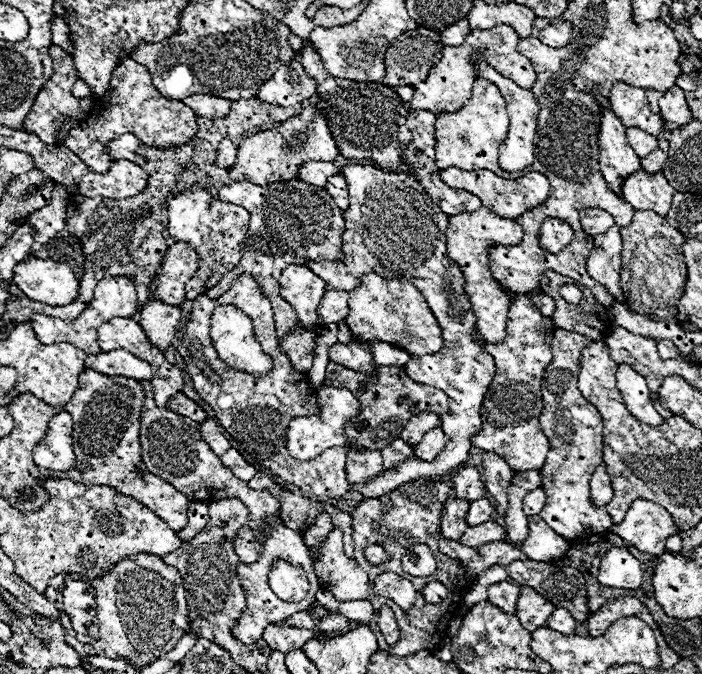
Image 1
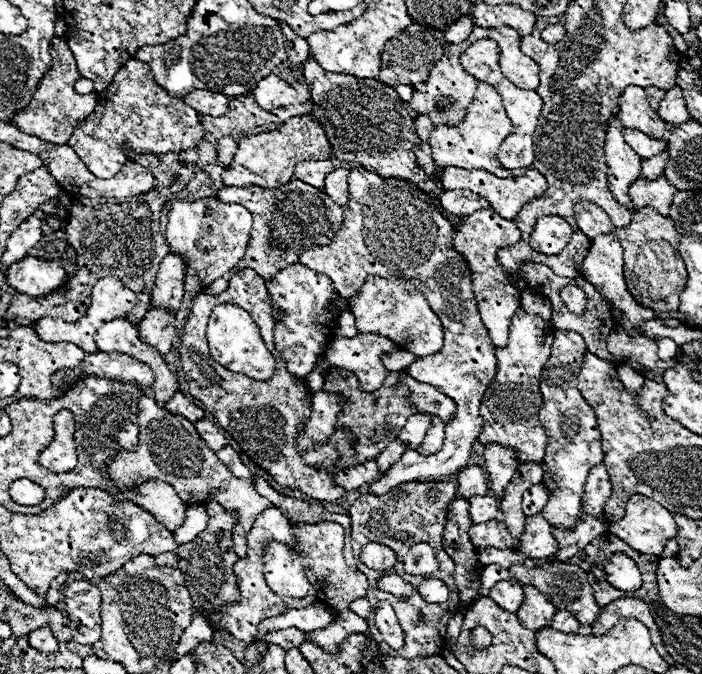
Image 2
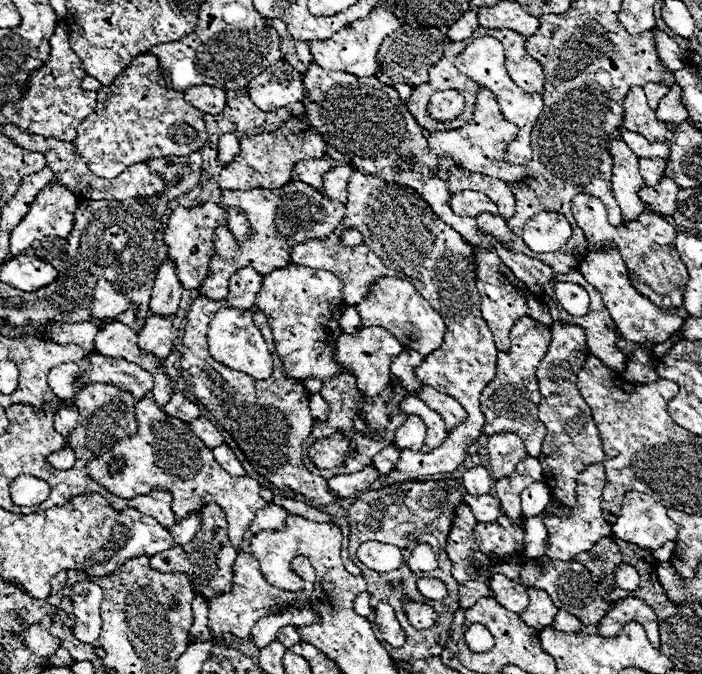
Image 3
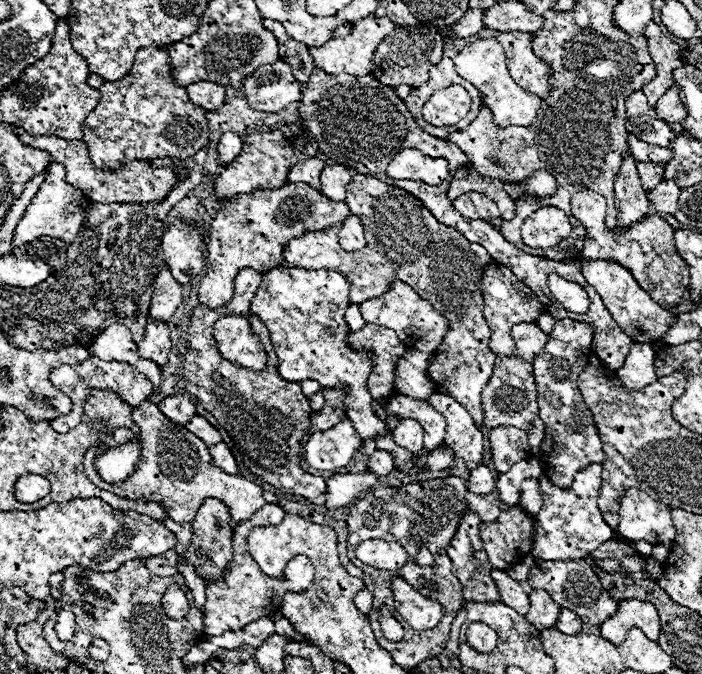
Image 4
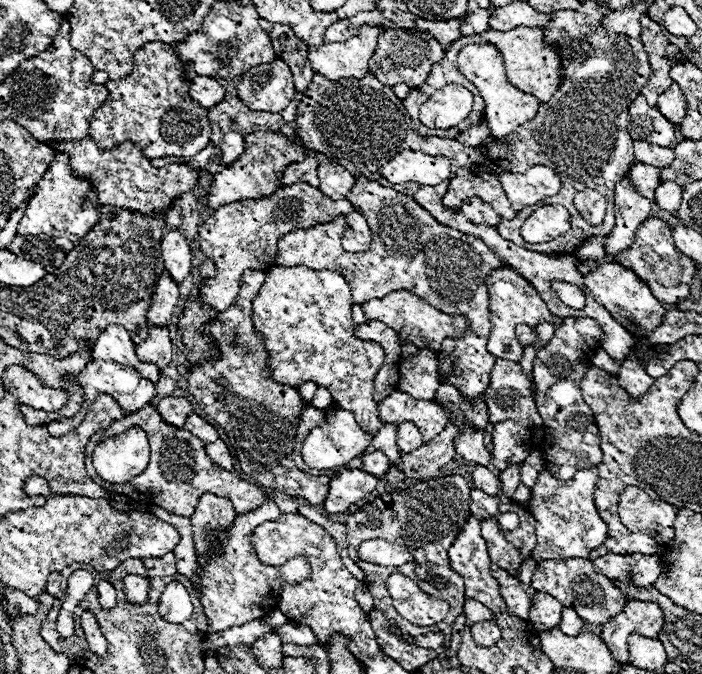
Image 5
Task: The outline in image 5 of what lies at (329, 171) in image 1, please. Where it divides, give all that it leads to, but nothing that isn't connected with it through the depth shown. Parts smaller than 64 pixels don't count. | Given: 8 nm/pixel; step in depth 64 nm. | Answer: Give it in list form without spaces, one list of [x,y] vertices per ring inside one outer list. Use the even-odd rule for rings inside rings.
[[[312,156],[304,158],[304,160],[300,160],[300,162],[292,162],[292,164],[286,166],[286,170],[282,172],[280,186],[290,186],[290,184],[306,182],[306,184],[318,188],[318,186],[320,186],[320,180],[318,180],[316,168],[318,168],[318,160],[314,160]]]

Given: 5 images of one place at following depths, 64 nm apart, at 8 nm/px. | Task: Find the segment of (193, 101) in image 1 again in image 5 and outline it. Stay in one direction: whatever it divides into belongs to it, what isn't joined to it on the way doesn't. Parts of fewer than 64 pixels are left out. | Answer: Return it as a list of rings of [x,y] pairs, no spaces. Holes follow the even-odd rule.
[[[198,76],[190,84],[190,96],[204,108],[212,108],[224,100],[224,86],[218,84],[214,78]]]

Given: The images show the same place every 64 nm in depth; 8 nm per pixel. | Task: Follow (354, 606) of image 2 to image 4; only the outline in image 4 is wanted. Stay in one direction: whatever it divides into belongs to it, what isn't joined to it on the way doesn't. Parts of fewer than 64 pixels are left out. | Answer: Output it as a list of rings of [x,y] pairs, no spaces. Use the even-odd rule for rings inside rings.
[[[362,588],[362,592],[356,594],[356,606],[362,610],[362,614],[370,614],[370,610],[372,610],[372,594],[366,588]]]

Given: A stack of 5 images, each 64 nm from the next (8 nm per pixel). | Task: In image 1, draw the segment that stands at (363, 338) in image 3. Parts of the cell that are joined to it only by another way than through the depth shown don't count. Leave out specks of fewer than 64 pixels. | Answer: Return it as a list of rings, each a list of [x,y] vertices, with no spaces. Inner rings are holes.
[[[336,342],[330,346],[330,360],[334,364],[342,364],[354,372],[362,372],[366,376],[376,376],[376,362],[372,350],[366,342]]]

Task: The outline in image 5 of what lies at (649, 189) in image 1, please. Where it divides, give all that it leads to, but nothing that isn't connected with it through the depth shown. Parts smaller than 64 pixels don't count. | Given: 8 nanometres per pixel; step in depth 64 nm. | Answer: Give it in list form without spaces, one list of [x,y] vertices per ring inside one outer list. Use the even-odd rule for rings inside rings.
[[[662,182],[656,188],[656,196],[654,196],[658,208],[674,212],[680,208],[680,200],[682,200],[682,186],[678,186],[676,182]]]

